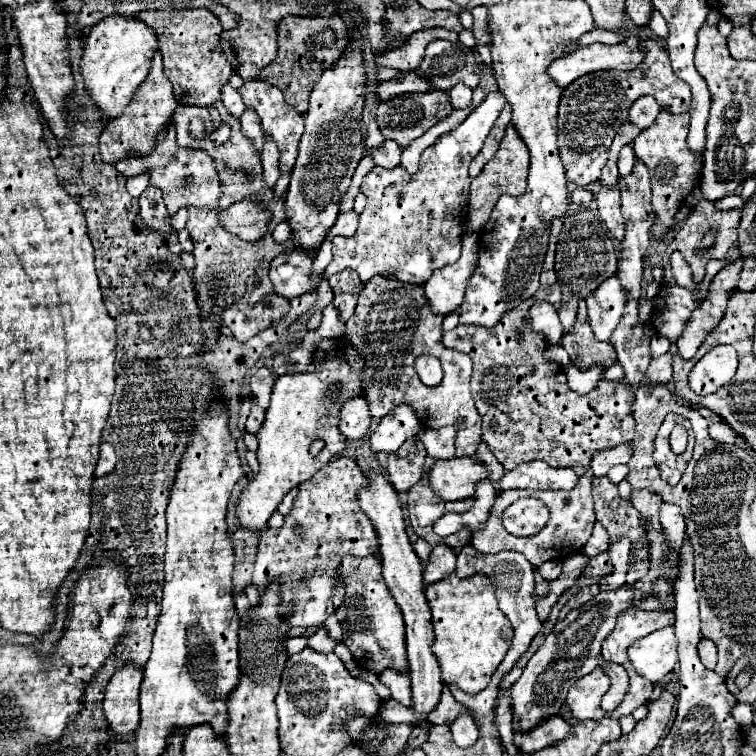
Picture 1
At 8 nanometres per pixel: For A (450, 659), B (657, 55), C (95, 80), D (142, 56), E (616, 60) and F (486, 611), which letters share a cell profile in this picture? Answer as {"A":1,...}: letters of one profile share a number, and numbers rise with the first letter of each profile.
{"A":1,"B":2,"C":3,"D":3,"E":4,"F":1}

